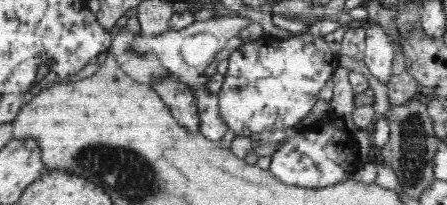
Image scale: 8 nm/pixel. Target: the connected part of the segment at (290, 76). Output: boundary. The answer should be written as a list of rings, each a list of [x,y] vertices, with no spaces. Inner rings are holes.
[[[311,34],[285,39],[264,35],[243,42],[228,57],[228,70],[217,93],[221,117],[235,135],[245,137],[295,127],[320,99],[319,91],[338,68],[338,57],[323,36]]]

